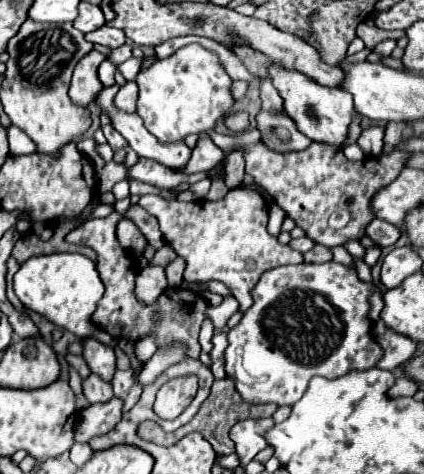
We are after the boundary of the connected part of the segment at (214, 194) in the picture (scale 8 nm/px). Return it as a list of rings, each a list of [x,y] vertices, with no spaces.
[[[214,177],[214,181],[212,181],[212,187],[210,187],[210,191],[208,191],[206,199],[208,199],[208,201],[210,201],[210,199],[218,201],[218,199],[223,199],[228,191],[229,189],[226,187],[223,179]]]

